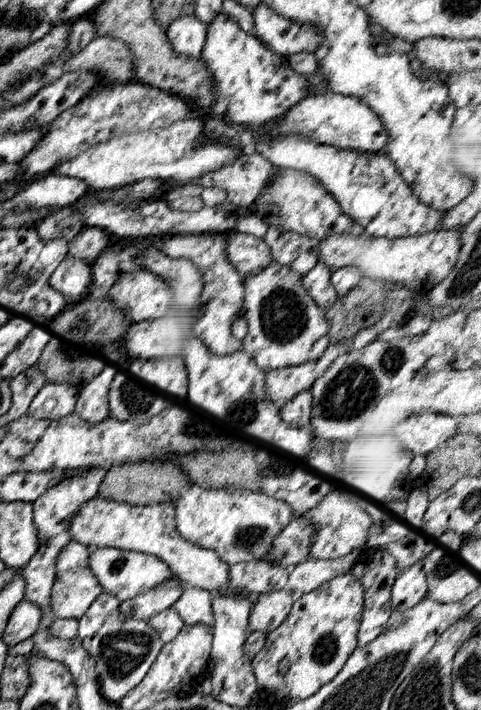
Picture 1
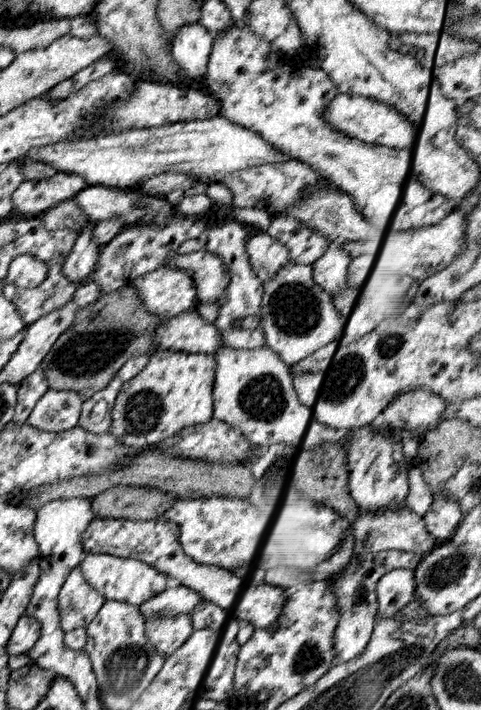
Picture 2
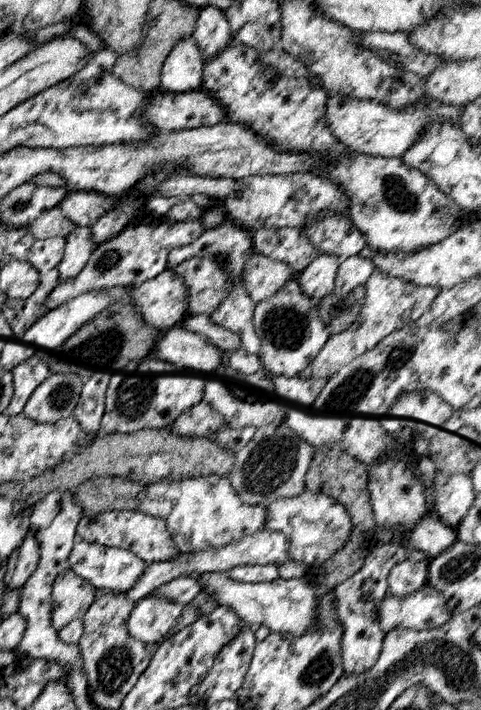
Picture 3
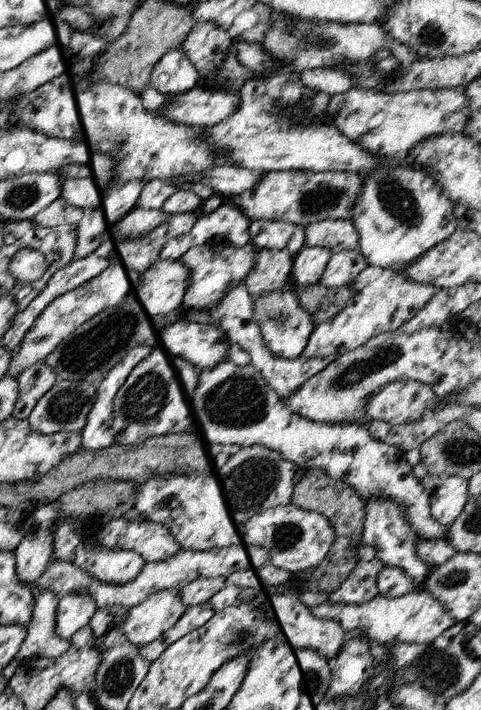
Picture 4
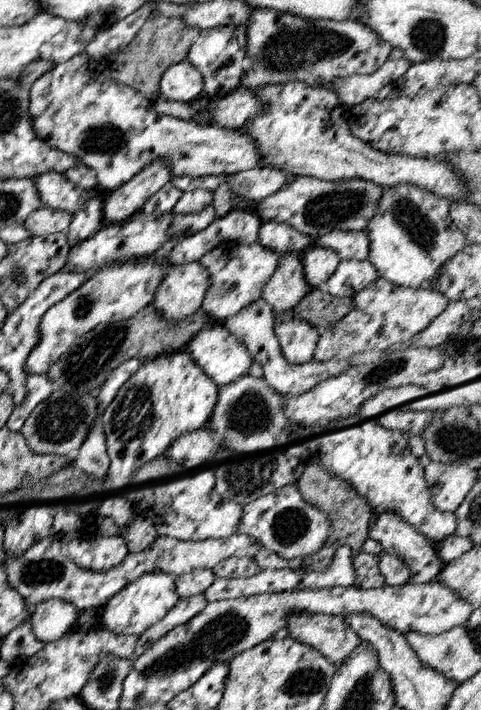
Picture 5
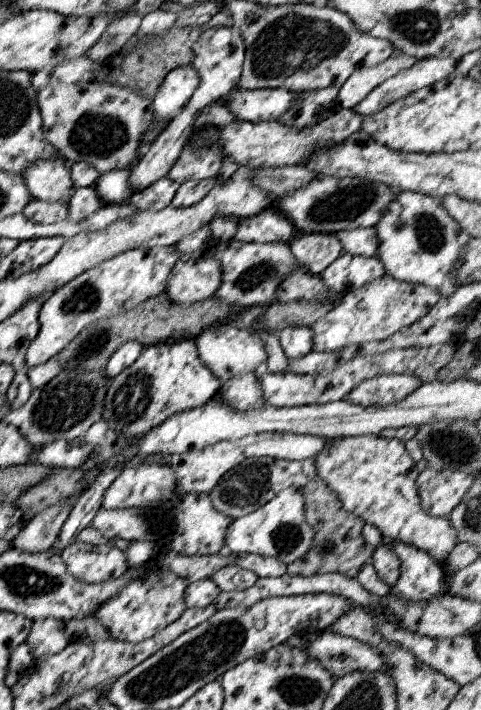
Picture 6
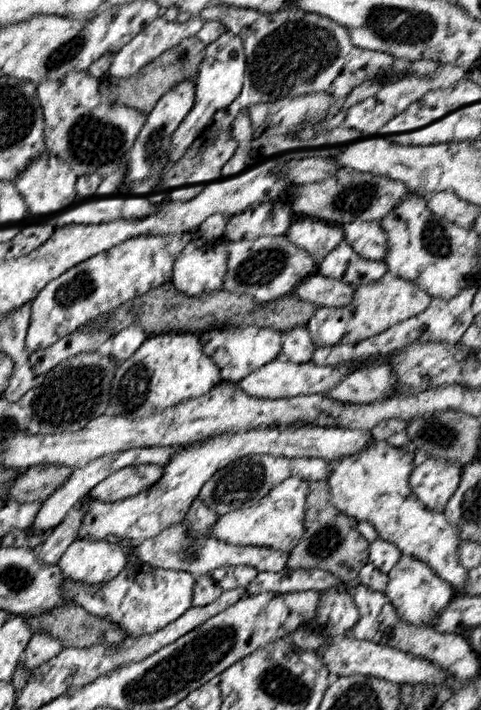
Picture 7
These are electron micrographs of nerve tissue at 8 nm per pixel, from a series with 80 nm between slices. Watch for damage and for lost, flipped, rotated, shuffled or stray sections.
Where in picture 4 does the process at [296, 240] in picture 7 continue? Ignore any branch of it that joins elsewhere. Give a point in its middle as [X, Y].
[307, 267]

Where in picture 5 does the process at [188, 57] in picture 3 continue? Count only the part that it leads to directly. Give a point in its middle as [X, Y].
[183, 83]

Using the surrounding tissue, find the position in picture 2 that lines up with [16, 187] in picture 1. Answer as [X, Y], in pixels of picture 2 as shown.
[26, 177]

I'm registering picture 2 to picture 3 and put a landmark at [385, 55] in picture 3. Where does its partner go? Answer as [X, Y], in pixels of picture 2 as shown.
[395, 52]

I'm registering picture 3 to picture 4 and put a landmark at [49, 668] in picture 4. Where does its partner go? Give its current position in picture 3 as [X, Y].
[41, 667]

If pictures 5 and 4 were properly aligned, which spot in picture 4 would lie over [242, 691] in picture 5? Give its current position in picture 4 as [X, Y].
[248, 696]

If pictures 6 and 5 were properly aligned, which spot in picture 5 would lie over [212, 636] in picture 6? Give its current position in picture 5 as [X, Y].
[210, 627]

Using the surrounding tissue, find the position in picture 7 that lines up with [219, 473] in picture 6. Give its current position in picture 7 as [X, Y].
[218, 469]

